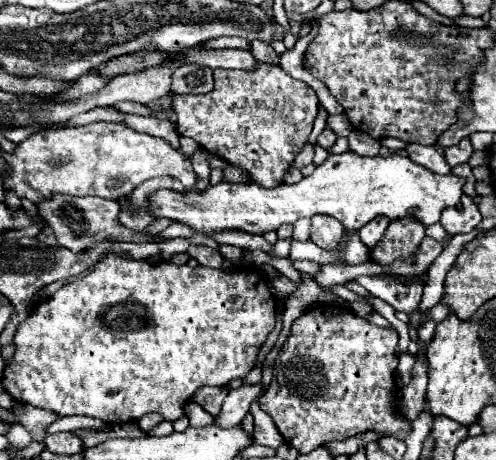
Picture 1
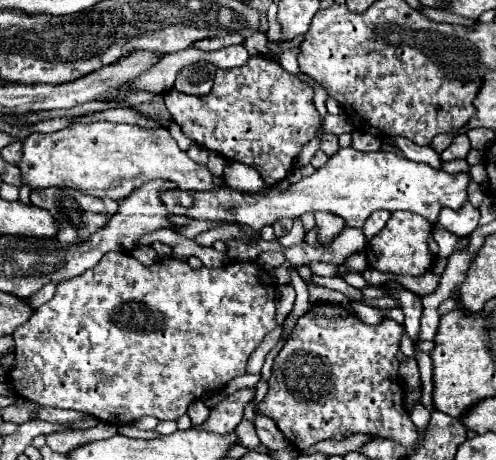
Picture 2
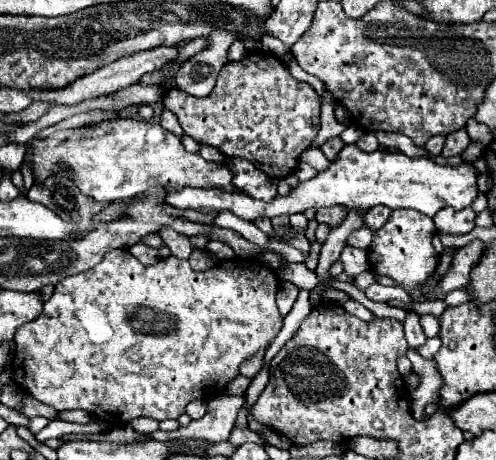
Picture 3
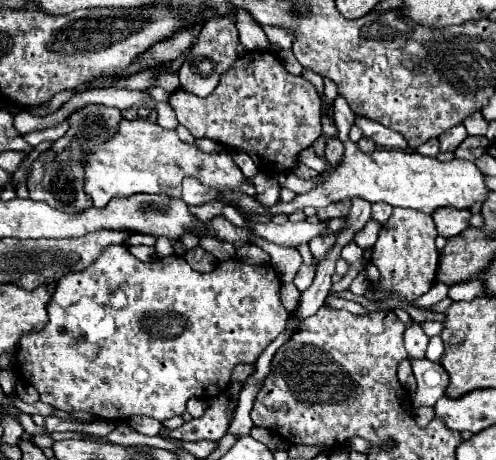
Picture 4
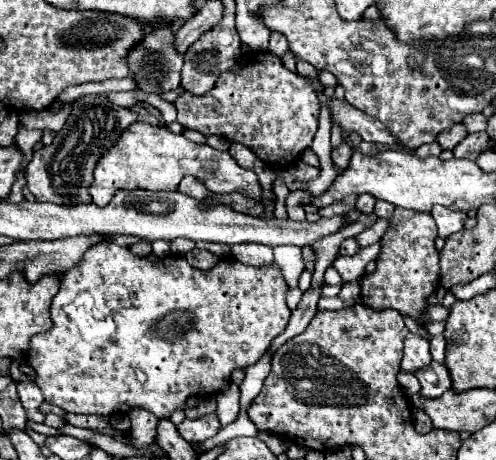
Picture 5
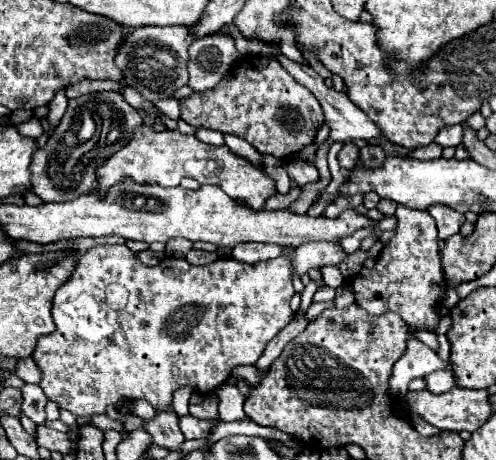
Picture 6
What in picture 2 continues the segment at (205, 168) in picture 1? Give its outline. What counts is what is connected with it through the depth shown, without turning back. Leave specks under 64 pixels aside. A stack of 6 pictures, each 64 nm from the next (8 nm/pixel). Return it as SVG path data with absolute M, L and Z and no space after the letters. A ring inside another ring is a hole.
M192 144L186 154L188 154L194 162L198 162L198 164L206 164L206 160L208 160L208 150L206 150L206 148L200 148L198 144Z

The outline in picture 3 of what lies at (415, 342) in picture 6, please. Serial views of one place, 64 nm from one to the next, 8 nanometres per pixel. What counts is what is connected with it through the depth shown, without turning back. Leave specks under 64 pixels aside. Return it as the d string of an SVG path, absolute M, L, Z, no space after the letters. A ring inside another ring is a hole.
M414 311L409 312L403 322L403 326L405 338L408 340L408 346L410 346L412 350L418 350L418 348L426 342L426 336L424 336L422 326L420 326L420 322L418 322L418 314Z

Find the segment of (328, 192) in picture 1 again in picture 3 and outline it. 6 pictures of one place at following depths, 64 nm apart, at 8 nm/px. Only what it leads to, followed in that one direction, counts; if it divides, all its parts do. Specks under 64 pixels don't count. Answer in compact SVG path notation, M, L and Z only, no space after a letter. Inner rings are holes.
M346 144L338 154L338 158L324 172L318 172L316 178L302 182L300 186L298 186L299 179L294 174L282 178L294 190L290 192L290 196L284 196L284 198L276 196L272 202L262 202L248 194L224 192L214 188L182 188L178 192L168 194L166 200L168 204L182 210L186 208L194 208L202 212L232 210L236 216L246 220L256 220L264 216L266 218L290 216L296 212L306 212L308 208L318 210L322 206L334 206L334 204L342 204L348 210L370 210L372 206L384 204L392 210L412 208L420 214L434 216L440 208L446 208L446 206L452 206L456 210L468 208L480 194L476 178L478 178L476 168L470 162L448 166L448 164L436 164L430 158L410 158L410 156L404 156L402 152L392 152L392 150L362 152L356 144Z

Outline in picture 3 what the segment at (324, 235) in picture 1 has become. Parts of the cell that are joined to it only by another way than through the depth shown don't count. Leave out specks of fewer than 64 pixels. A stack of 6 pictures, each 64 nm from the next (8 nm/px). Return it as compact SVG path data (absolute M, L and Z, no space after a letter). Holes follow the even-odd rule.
M332 206L332 208L320 208L316 210L316 220L318 222L326 222L330 226L338 226L344 218L346 218L348 210L340 208L340 206Z

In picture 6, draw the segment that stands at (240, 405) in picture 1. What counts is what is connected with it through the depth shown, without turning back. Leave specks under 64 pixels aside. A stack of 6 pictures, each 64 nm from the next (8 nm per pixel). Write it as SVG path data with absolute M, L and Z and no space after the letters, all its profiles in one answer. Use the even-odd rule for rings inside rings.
M182 416L180 418L180 430L186 438L206 438L210 432L210 420L200 420L194 416Z

